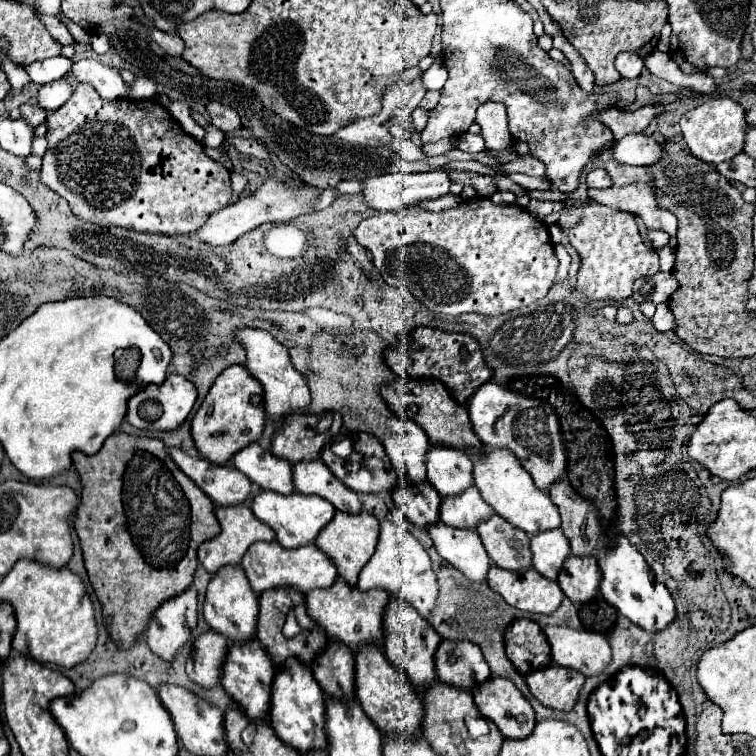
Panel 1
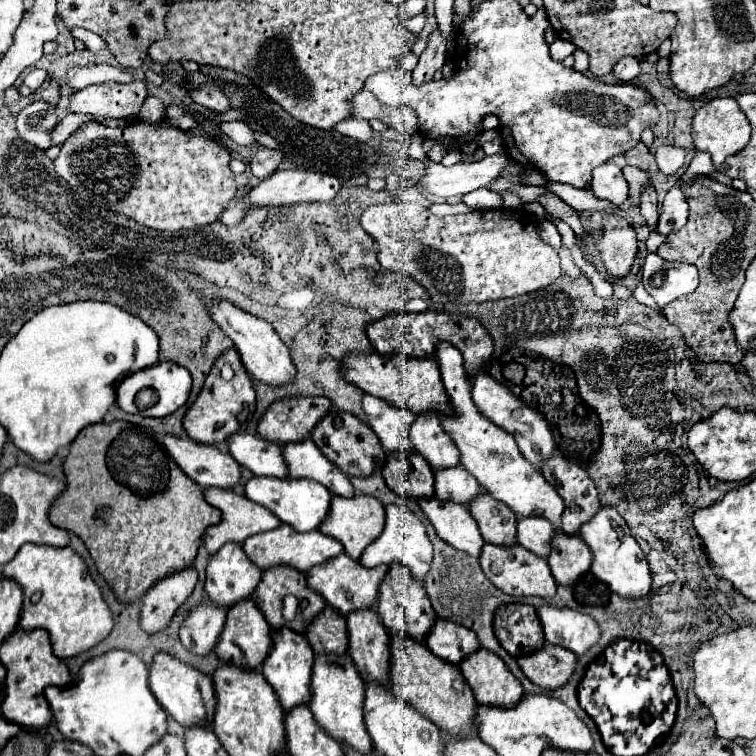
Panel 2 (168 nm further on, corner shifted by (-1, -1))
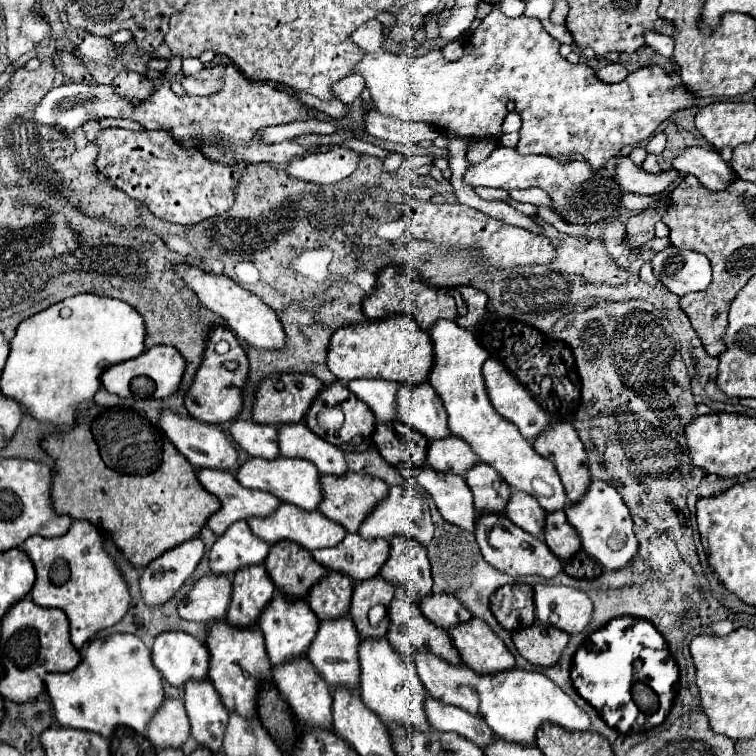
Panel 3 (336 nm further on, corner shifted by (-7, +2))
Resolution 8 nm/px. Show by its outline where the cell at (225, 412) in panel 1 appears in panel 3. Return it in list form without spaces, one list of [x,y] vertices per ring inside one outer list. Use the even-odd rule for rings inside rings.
[[[216,327],[216,331],[210,335],[200,371],[184,399],[190,417],[208,425],[222,425],[236,419],[242,411],[242,389],[246,387],[248,371],[248,357],[234,333],[226,327]]]

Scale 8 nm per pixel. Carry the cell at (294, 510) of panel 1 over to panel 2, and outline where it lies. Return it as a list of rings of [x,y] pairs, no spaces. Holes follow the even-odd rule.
[[[252,476],[244,486],[246,498],[272,510],[282,522],[294,526],[298,532],[310,532],[320,526],[330,508],[330,492],[326,486],[308,480],[308,478],[270,478],[270,476]]]

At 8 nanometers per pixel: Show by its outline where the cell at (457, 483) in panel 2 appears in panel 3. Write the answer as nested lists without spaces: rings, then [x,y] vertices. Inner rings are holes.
[[[450,435],[444,441],[436,441],[428,445],[428,465],[444,475],[460,475],[466,477],[466,473],[478,463],[476,455],[472,455],[470,447],[462,441]]]

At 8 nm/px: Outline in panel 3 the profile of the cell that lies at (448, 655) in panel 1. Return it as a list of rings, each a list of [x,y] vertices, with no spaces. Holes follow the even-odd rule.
[[[432,593],[432,599],[424,599],[424,603],[420,603],[420,611],[440,629],[452,629],[472,619],[470,611],[466,611],[460,601],[454,599],[454,595]]]

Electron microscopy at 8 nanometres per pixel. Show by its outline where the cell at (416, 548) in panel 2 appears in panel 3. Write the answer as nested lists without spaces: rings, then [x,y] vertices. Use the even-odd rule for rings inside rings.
[[[398,485],[392,487],[388,491],[388,497],[376,505],[376,509],[366,517],[366,521],[360,527],[360,537],[366,541],[372,541],[372,539],[386,539],[388,541],[396,535],[406,535],[406,537],[418,541],[422,547],[428,547],[434,537],[434,525],[430,519],[428,501],[414,487],[408,487],[408,489],[402,489]]]

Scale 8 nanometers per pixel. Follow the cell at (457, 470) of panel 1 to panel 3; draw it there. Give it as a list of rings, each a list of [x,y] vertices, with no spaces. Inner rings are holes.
[[[430,383],[402,385],[398,391],[398,403],[402,421],[412,425],[428,441],[446,439],[450,435],[446,427],[446,411]]]

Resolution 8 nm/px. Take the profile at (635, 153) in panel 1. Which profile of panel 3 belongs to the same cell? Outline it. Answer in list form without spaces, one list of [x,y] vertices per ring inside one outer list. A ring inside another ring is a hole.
[[[686,147],[674,157],[672,167],[684,175],[696,175],[704,187],[714,191],[724,189],[730,181],[734,181],[734,175],[730,173],[724,159],[716,151],[702,147]]]

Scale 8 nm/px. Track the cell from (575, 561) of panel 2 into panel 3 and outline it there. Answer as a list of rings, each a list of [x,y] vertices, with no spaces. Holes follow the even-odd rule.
[[[556,511],[556,513],[548,513],[546,515],[544,535],[546,535],[546,545],[552,549],[552,553],[562,563],[568,563],[582,549],[580,535],[568,523],[564,511]]]

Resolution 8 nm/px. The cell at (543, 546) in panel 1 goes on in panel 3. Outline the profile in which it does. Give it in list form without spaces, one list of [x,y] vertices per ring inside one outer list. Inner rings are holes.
[[[512,491],[512,503],[508,503],[508,515],[514,525],[524,529],[526,533],[542,539],[544,527],[546,527],[546,513],[544,509],[532,499],[530,495],[524,495],[520,491]]]

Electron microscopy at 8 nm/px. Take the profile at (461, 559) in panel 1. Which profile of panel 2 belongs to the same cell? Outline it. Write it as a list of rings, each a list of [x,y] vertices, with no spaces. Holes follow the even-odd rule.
[[[420,498],[420,508],[436,528],[438,536],[454,548],[478,558],[484,546],[482,534],[466,506],[454,502],[438,502],[438,498]]]

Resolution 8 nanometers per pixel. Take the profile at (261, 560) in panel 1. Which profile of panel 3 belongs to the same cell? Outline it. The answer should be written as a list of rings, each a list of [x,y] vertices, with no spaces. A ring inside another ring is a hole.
[[[282,503],[274,515],[270,515],[268,519],[252,519],[248,521],[252,533],[256,537],[260,537],[262,541],[266,541],[268,545],[276,545],[278,541],[292,541],[298,543],[300,547],[308,549],[308,551],[316,551],[316,549],[324,549],[324,547],[336,547],[344,537],[346,537],[346,529],[330,519],[326,519],[320,511],[308,513],[308,511],[300,511],[288,503]]]

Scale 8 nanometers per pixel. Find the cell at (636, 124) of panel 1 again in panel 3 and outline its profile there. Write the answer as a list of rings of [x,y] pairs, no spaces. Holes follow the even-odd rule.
[[[656,133],[650,143],[646,145],[646,151],[648,153],[654,153],[654,155],[660,155],[664,151],[664,145],[666,145],[666,135],[664,133]]]

